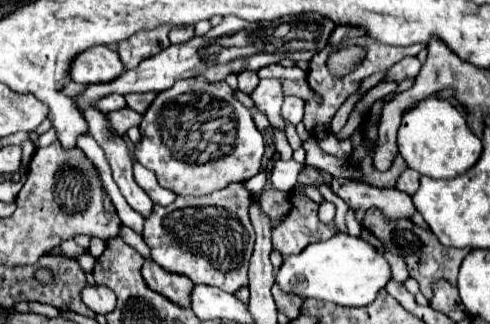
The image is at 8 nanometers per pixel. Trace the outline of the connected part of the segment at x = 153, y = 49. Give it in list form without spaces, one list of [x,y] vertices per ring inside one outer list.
[[[156,26],[156,30],[140,30],[140,34],[134,34],[132,38],[126,38],[124,42],[118,42],[116,50],[120,60],[124,62],[124,70],[130,70],[138,66],[144,58],[154,56],[170,46],[168,32],[176,26]]]

